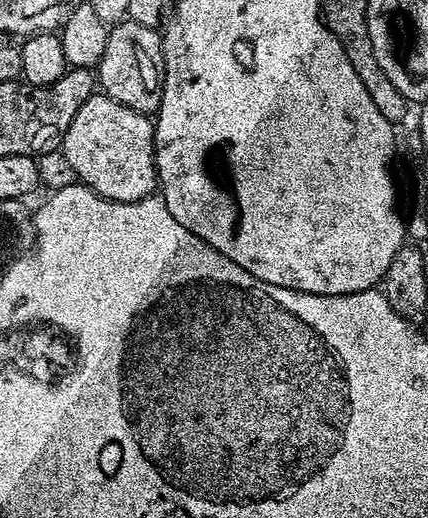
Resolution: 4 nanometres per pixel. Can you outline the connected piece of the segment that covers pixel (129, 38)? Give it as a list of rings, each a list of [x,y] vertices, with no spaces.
[[[121,21],[109,28],[104,57],[100,57],[96,68],[97,86],[109,99],[120,101],[120,105],[128,105],[128,109],[142,115],[157,112],[162,100],[165,72],[162,36],[155,28],[133,21]]]

